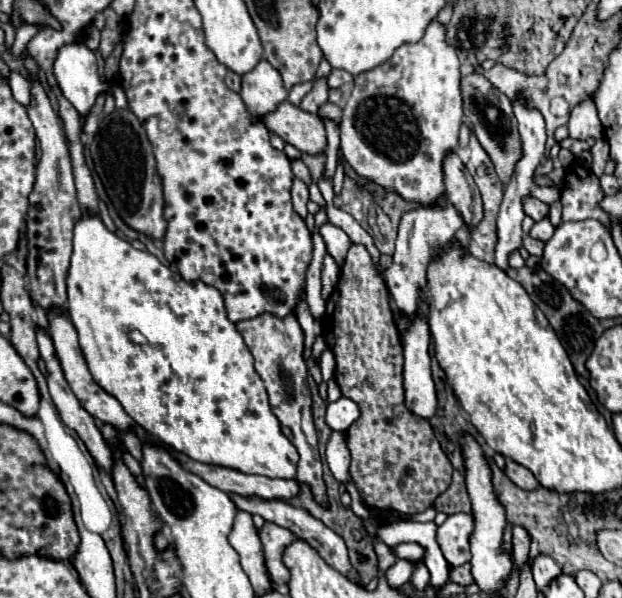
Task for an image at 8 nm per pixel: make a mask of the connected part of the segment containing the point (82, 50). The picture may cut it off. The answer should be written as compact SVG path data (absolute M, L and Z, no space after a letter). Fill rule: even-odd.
M82 42L60 48L54 62L54 76L64 96L82 116L88 116L98 94L108 90L108 84L100 80L96 54Z

